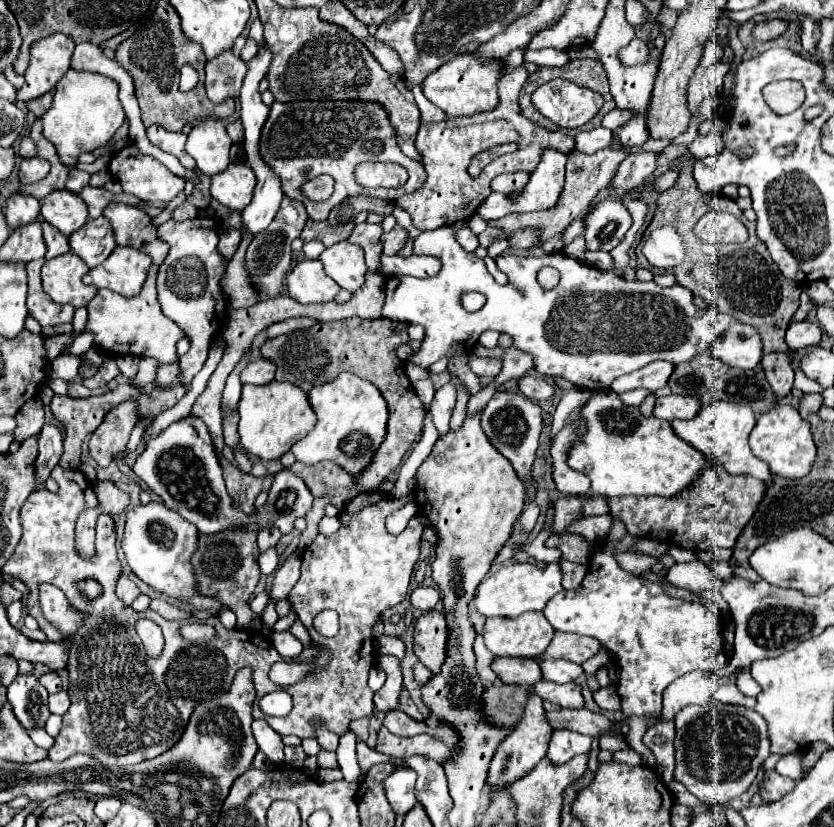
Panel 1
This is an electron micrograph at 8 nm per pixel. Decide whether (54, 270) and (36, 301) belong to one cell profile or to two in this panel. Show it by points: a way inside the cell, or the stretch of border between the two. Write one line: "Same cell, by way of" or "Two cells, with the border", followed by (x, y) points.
Two cells, with the border (46, 260), (44, 267), (41, 269), (45, 293), (50, 295), (51, 299), (54, 299), (57, 303), (69, 304), (76, 308)

